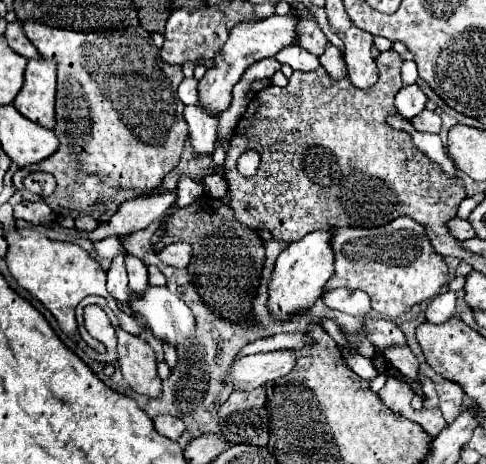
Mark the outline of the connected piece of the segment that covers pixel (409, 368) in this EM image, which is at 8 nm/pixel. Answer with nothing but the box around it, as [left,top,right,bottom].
[384,346,420,380]

